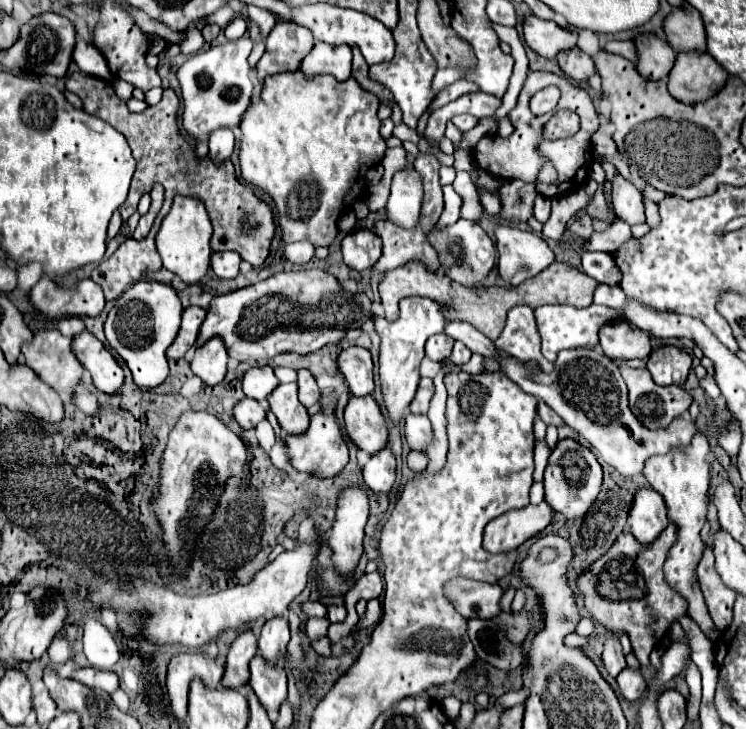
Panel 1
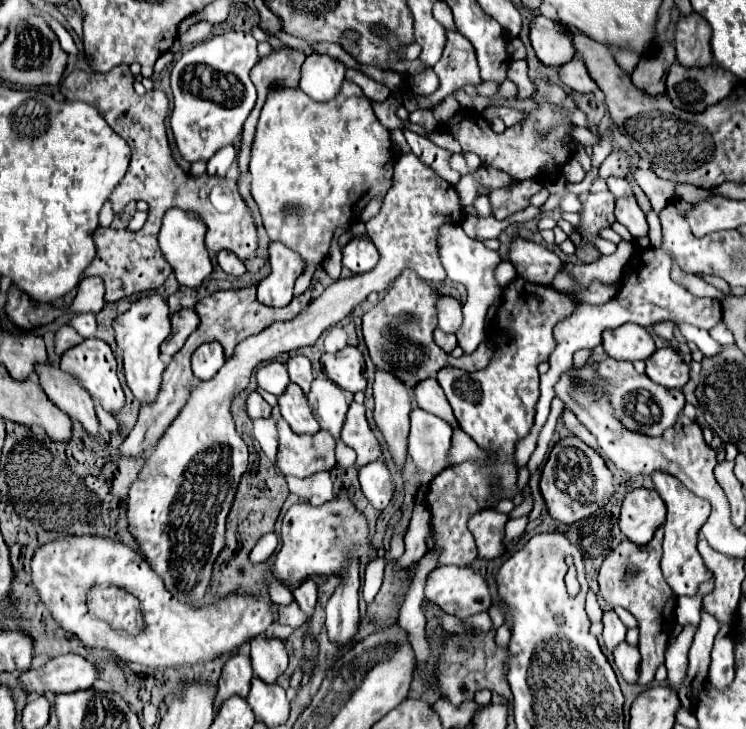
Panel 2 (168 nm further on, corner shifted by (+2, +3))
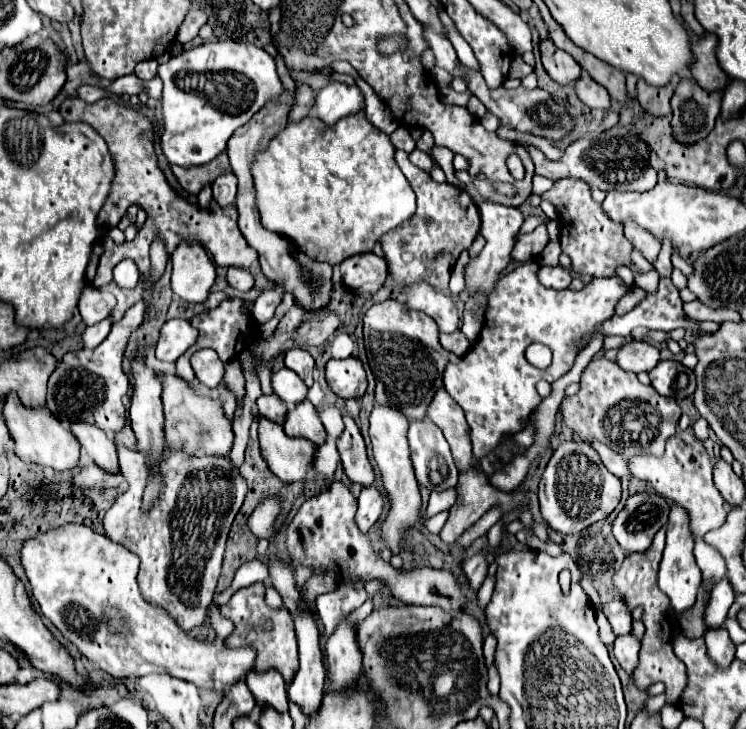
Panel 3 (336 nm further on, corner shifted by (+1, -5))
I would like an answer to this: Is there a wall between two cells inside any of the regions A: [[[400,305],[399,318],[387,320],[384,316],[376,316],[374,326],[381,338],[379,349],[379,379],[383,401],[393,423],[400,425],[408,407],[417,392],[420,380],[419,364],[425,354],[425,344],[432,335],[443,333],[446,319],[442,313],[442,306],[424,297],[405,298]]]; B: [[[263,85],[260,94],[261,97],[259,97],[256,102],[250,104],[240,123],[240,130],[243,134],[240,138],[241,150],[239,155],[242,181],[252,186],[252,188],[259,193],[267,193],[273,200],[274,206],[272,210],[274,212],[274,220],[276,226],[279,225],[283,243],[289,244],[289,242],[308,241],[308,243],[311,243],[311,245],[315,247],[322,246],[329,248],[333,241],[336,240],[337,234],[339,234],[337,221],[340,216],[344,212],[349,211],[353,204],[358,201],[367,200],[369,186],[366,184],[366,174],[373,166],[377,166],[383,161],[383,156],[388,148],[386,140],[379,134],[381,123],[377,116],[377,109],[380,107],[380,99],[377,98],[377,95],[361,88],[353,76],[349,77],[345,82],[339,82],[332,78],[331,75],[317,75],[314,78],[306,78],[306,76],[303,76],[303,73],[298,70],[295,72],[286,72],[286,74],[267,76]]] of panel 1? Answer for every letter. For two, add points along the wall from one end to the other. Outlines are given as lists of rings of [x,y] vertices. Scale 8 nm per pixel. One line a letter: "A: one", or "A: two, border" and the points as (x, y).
A: one
B: one

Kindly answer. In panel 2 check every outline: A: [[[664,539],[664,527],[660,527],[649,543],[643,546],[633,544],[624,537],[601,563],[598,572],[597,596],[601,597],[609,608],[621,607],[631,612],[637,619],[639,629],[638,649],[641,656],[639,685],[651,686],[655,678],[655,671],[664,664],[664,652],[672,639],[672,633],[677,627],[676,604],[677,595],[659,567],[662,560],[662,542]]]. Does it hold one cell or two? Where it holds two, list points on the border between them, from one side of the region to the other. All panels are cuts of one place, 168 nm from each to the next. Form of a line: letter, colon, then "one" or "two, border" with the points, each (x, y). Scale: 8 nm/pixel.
A: one

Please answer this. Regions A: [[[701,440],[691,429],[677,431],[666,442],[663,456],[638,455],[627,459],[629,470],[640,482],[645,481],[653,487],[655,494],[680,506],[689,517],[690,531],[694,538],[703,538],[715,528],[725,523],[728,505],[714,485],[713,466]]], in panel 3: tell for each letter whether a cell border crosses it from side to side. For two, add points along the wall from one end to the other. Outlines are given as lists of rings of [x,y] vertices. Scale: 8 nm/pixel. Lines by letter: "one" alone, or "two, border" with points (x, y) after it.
A: one

